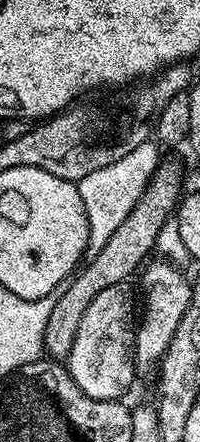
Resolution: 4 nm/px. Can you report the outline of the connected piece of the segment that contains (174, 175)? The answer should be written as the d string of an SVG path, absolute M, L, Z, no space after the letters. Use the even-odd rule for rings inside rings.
M161 160L142 199L138 199L138 203L134 205L134 211L130 211L130 215L126 215L126 220L118 227L118 231L114 231L114 235L110 235L106 247L102 247L102 251L98 251L91 258L92 262L89 260L71 278L70 283L63 286L59 292L58 303L54 303L54 308L50 311L50 319L46 319L44 353L51 360L67 362L70 351L74 347L74 339L78 335L78 323L82 323L82 315L86 315L86 307L90 307L92 300L102 291L106 291L106 287L124 285L127 277L132 272L135 274L149 260L148 252L155 247L164 223L173 218L176 207L180 203L182 196L180 188L183 185L183 167L176 161Z

